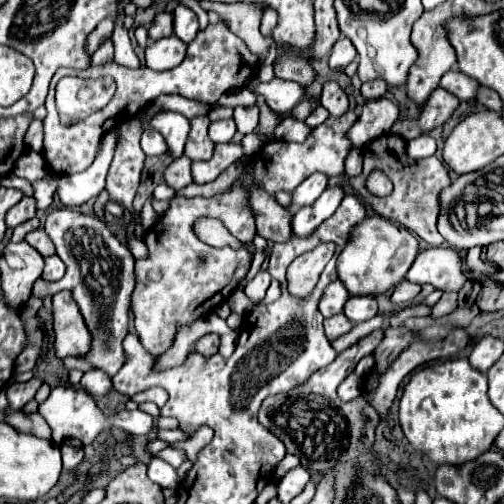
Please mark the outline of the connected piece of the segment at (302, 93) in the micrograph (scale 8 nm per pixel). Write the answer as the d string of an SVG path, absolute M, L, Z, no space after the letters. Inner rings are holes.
M253 77L247 83L247 89L261 93L273 111L291 111L307 97L307 91L301 83L297 85L297 81L285 81L285 79L273 79L269 83L261 83L257 77Z

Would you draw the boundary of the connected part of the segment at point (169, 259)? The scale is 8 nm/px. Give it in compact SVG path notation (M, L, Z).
M241 183L211 199L175 197L171 201L169 211L145 235L149 257L135 261L135 289L131 297L131 309L135 315L137 337L151 355L165 353L173 343L177 325L191 323L197 317L203 317L207 307L215 307L219 301L225 301L225 297L229 297L231 291L239 285L237 281L241 281L249 271L251 257L245 247L209 247L195 235L193 223L201 217L219 219L229 229L229 233L243 243L251 241L255 235L251 233L255 231L253 213L247 207L247 193L243 191Z

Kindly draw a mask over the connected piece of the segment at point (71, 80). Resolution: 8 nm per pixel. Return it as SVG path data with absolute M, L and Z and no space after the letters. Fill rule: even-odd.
M63 77L57 83L57 111L63 125L73 125L73 121L81 121L89 117L89 113L101 111L115 93L113 77L99 77L99 79L79 79L79 77Z

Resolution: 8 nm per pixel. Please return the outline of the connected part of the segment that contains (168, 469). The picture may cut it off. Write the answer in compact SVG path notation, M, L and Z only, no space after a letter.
M151 457L149 473L147 473L147 475L149 475L151 481L155 481L155 483L161 485L161 487L171 487L171 489L175 489L175 487L179 485L179 477L177 477L175 469L173 469L171 465L167 465L165 461L155 459L155 457Z

